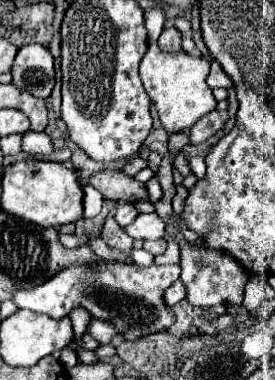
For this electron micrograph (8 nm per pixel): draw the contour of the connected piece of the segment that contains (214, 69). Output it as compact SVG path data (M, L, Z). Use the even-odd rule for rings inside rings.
M211 60L211 72L207 76L207 84L209 88L229 88L231 86L231 78L223 72L219 62L215 60Z

